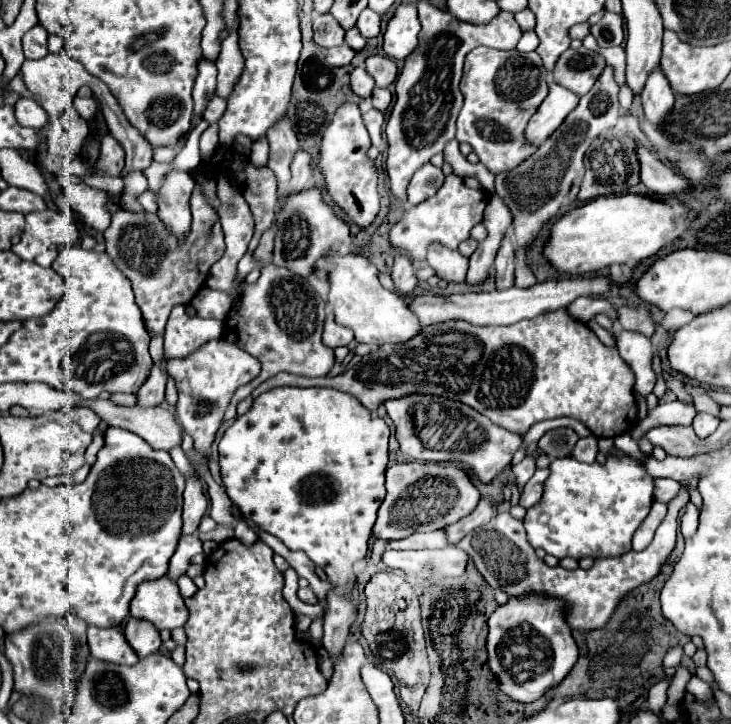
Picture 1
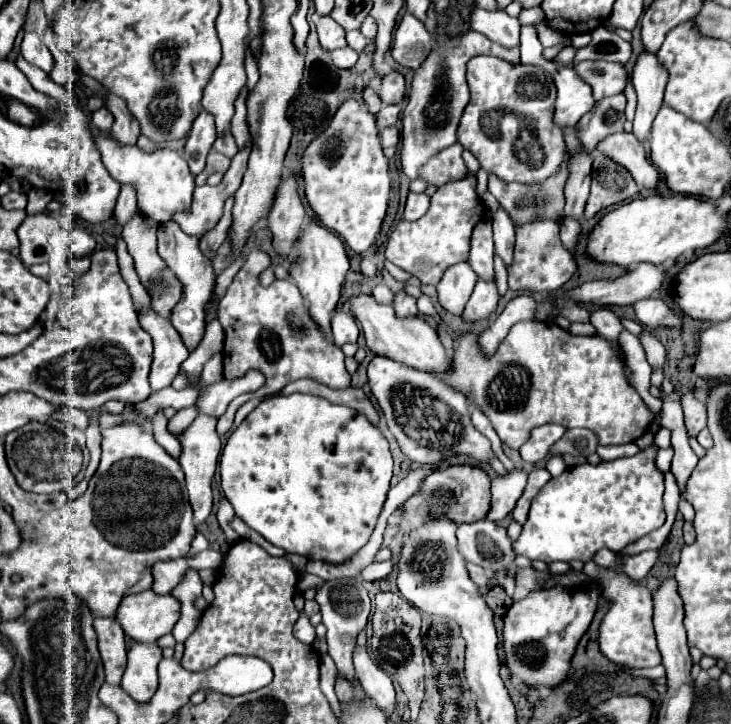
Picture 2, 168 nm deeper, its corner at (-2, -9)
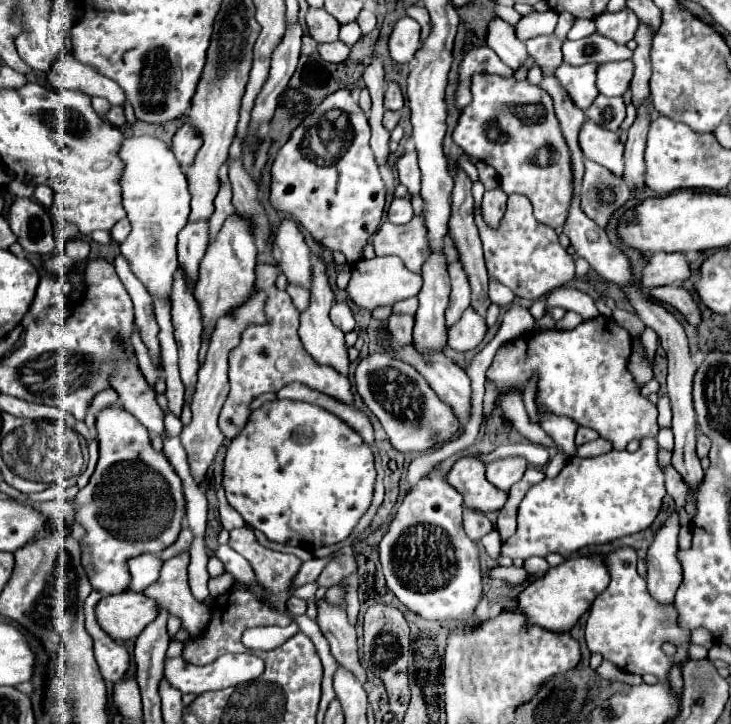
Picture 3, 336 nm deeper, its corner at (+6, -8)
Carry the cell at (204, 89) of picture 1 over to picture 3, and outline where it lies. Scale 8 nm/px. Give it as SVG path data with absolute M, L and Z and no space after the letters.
M183 123L181 129L173 137L173 153L177 161L187 169L195 161L195 153L201 147L201 137L189 123Z

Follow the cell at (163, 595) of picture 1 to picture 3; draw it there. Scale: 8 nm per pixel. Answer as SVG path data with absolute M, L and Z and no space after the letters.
M133 591L103 597L97 605L99 625L109 633L109 637L121 641L137 639L157 615L157 601Z

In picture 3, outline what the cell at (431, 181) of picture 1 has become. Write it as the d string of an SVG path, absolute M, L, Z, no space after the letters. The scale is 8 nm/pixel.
M399 197L399 199L393 199L391 201L391 207L389 207L389 213L387 213L389 221L395 223L395 225L403 225L403 223L409 223L413 219L413 207L411 207L411 201L407 197Z

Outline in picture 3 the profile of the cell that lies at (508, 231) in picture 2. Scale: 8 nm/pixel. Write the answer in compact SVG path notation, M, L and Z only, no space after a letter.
M501 187L485 191L483 203L481 203L481 215L489 227L493 227L493 229L499 227L503 213L505 213L505 203L507 203L507 195L503 193Z

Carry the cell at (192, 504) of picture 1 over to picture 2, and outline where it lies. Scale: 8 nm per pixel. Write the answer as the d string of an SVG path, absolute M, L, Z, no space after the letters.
M199 414L193 424L189 428L185 428L185 432L179 434L179 442L181 442L181 456L179 456L179 464L187 476L187 490L189 490L189 500L193 506L193 522L195 526L201 526L203 520L211 514L211 506L213 506L213 496L211 496L211 484L213 484L213 476L217 470L217 458L221 452L221 438L215 430L217 418L211 418L207 414Z

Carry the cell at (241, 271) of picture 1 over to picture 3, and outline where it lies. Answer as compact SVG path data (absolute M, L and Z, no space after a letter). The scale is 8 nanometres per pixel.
M287 283L287 293L291 295L291 299L299 311L303 311L303 307L307 307L307 289L301 289L299 285Z

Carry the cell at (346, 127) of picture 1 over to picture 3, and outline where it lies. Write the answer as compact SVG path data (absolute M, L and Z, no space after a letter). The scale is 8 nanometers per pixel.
M349 89L327 97L279 149L271 169L271 205L297 219L321 245L341 251L349 263L363 257L363 247L377 231L385 187L369 147L369 123Z

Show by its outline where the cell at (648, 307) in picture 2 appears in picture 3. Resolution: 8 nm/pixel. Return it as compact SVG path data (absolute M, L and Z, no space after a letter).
M655 287L649 291L649 297L653 301L659 301L659 303L667 303L671 305L675 311L679 311L687 323L691 325L697 325L701 321L701 313L699 313L699 307L697 303L693 301L693 295L691 291L683 289L683 287Z

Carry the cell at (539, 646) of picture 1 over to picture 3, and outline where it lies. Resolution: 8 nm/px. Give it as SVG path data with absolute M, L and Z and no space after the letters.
M601 555L593 557L575 557L567 559L563 565L551 567L541 579L535 579L519 593L519 611L525 619L525 625L541 625L551 633L569 633L579 617L591 607L593 599L605 591L609 585L607 567L603 565Z

